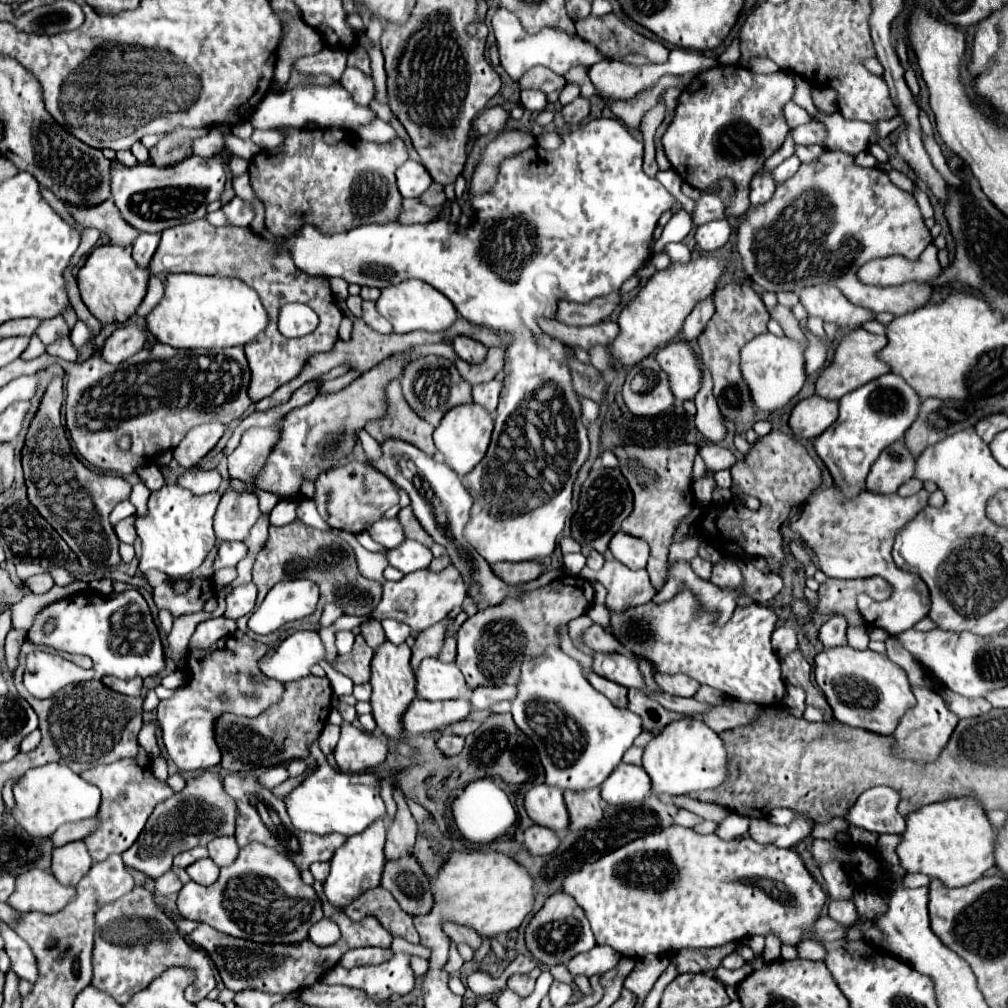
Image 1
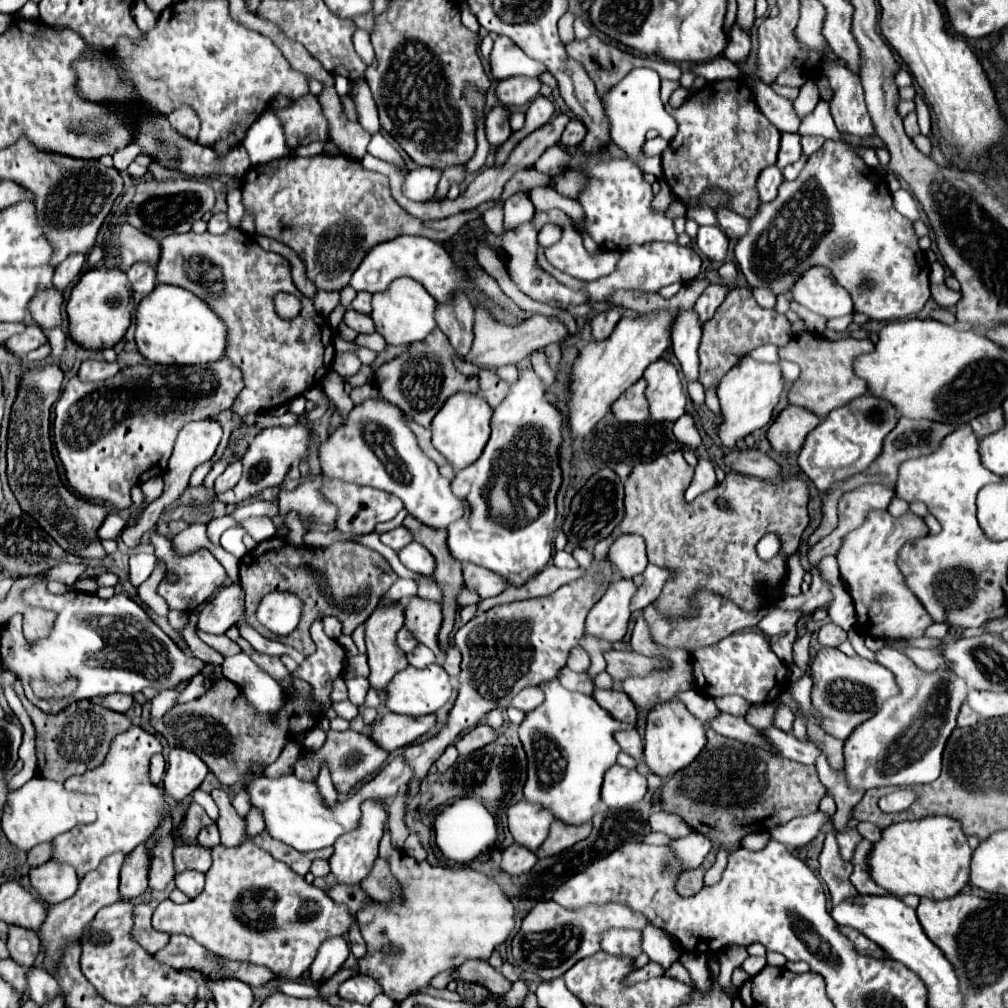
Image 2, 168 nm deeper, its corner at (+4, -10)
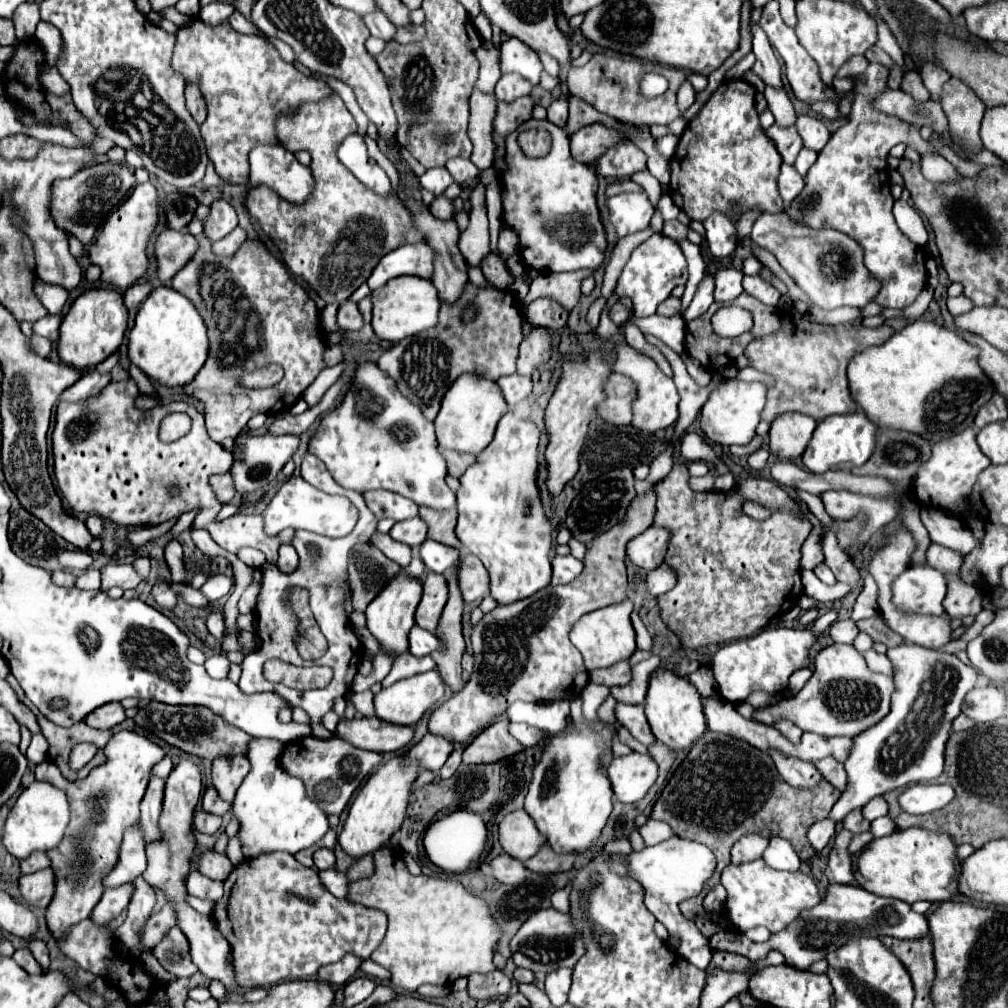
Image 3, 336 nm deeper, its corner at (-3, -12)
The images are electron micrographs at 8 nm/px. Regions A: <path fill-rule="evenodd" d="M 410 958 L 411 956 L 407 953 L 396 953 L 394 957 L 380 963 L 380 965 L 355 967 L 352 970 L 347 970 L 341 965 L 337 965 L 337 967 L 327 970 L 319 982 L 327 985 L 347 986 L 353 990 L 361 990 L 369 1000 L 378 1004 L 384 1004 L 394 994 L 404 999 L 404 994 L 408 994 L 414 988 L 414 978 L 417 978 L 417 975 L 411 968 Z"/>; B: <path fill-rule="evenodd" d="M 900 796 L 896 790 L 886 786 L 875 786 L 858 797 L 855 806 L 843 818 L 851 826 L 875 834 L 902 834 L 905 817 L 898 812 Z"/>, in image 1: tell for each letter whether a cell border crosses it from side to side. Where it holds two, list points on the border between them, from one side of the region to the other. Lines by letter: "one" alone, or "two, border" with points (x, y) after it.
A: one
B: one

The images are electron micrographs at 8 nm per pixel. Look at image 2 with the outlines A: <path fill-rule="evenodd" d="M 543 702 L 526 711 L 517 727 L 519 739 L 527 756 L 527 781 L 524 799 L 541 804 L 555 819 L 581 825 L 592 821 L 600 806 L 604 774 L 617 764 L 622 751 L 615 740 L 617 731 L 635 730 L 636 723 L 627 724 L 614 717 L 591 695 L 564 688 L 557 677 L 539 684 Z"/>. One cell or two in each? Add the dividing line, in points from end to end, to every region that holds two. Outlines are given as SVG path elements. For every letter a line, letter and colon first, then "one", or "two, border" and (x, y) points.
A: one

